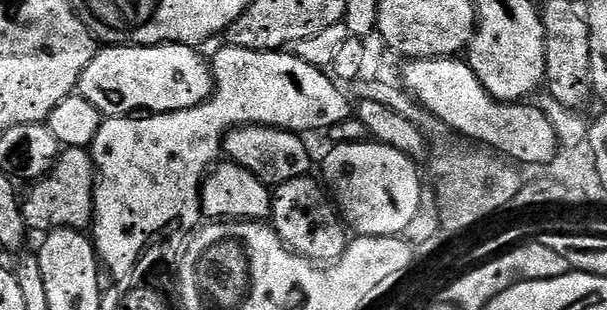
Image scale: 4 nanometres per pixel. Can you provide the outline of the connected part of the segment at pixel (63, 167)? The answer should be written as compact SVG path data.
M82 146L66 147L55 161L55 167L28 190L31 191L21 198L28 231L86 231L95 216L95 162L91 159L90 149Z

